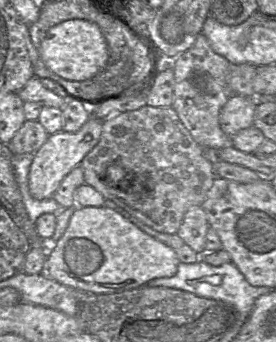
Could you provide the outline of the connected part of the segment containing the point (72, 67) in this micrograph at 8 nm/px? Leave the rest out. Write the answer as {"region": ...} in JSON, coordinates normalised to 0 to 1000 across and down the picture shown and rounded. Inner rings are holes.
{"region":[[[257,56],[185,79],[145,132],[145,161],[199,216],[254,237],[312,237],[384,193],[395,167],[380,108],[348,67],[304,56]]]}

